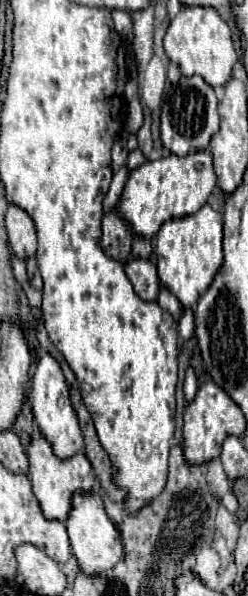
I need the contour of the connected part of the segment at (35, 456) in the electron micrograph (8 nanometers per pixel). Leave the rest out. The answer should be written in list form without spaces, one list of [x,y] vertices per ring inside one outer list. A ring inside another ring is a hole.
[[[39,434],[35,436],[29,446],[27,446],[27,456],[31,462],[31,484],[33,484],[33,492],[41,504],[41,510],[47,518],[57,518],[61,522],[67,520],[69,510],[71,510],[71,496],[77,488],[83,490],[91,490],[93,482],[95,482],[95,472],[91,468],[89,458],[85,456],[83,450],[79,450],[77,454],[73,454],[73,458],[57,458],[57,454],[53,454],[53,448],[49,446],[49,442]]]

